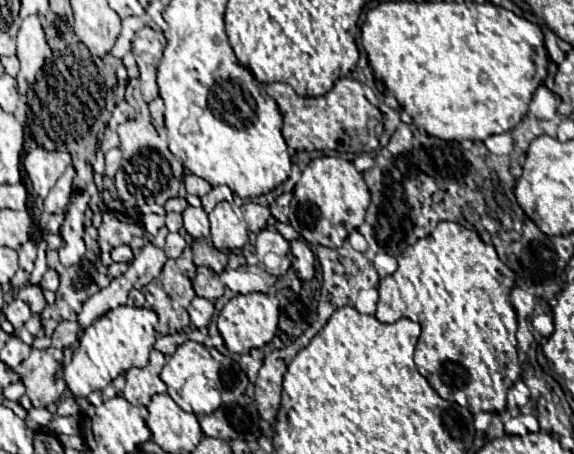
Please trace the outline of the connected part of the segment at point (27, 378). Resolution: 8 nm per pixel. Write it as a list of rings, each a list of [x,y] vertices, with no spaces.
[[[48,347],[44,351],[32,349],[30,357],[16,367],[16,371],[22,375],[26,395],[34,407],[50,407],[66,391],[64,379],[56,377],[58,369],[62,367],[60,353],[62,351],[54,347]]]

